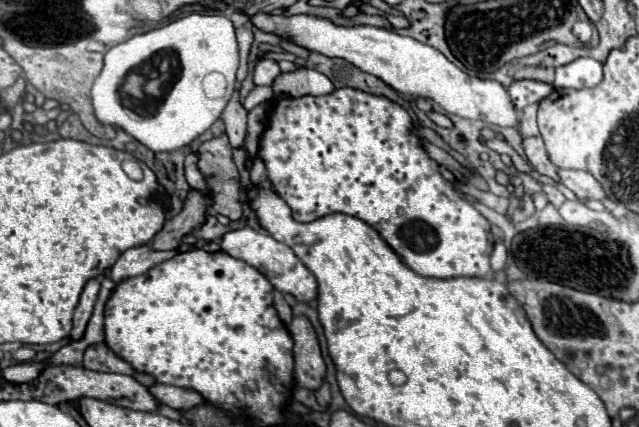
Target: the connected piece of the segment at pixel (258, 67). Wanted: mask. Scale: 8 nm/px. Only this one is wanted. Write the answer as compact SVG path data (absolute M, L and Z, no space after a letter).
M258 59L254 65L254 85L272 85L272 81L280 75L280 67L274 59Z

